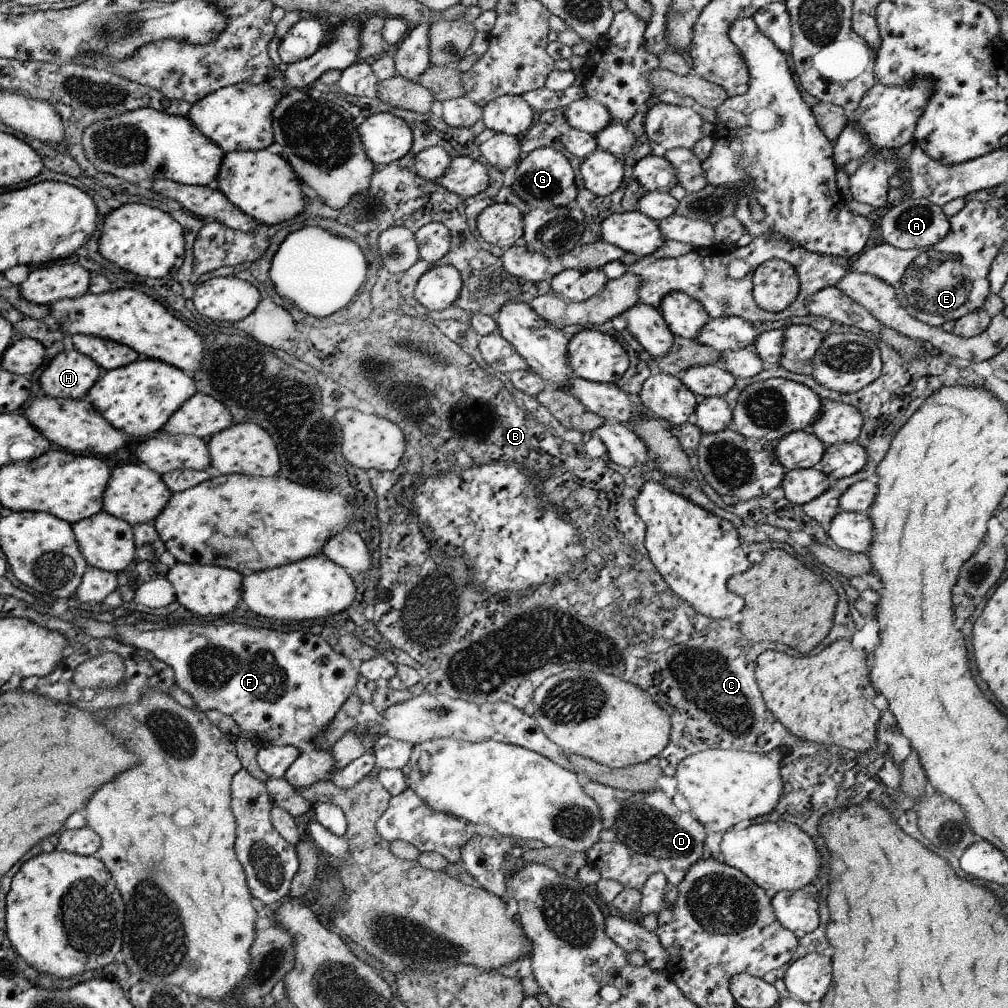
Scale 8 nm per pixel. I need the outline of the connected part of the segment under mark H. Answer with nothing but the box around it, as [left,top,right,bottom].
[40,349,103,400]

